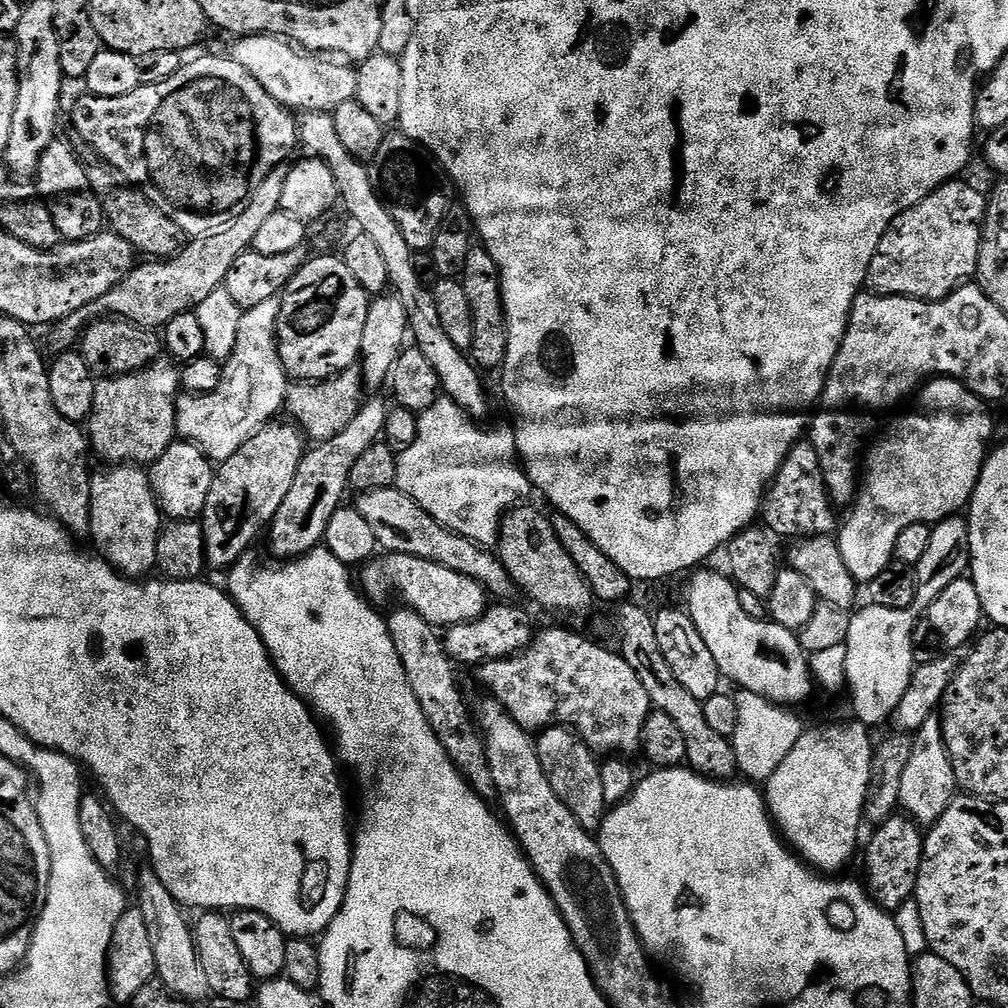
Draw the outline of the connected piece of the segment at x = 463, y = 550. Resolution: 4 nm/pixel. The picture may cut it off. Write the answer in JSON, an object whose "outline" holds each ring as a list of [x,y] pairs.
{"outline":[[[393,486],[382,490],[370,490],[359,493],[355,497],[354,506],[358,514],[370,525],[377,545],[385,553],[397,552],[410,554],[414,558],[426,558],[426,562],[434,562],[438,566],[446,566],[446,570],[454,570],[466,578],[474,578],[492,598],[508,598],[514,592],[512,579],[508,577],[506,566],[502,566],[499,555],[495,551],[482,548],[472,540],[462,538],[456,532],[443,528],[418,502],[414,502],[399,488]]]}

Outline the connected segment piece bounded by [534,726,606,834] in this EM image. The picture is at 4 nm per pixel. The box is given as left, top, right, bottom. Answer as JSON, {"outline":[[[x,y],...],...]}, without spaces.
{"outline":[[[545,728],[535,737],[534,743],[538,762],[542,762],[542,770],[546,774],[546,782],[550,782],[550,790],[554,790],[562,806],[574,814],[585,832],[595,833],[606,815],[606,805],[602,798],[601,761],[571,728]]]}

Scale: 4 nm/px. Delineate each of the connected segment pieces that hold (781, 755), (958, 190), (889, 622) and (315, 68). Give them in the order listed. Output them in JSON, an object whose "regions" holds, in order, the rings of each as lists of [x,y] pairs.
{"regions":[[[[737,691],[734,699],[738,710],[738,726],[734,726],[734,734],[730,739],[739,775],[748,782],[767,782],[774,770],[782,766],[786,754],[794,750],[794,742],[798,742],[798,738],[806,730],[806,724],[792,713],[795,711],[773,704],[753,692]]],[[[957,178],[949,183],[943,184],[942,187],[934,189],[928,197],[922,202],[918,202],[918,206],[914,206],[910,210],[900,212],[898,218],[894,218],[894,222],[886,230],[886,234],[878,242],[878,250],[874,254],[874,258],[870,262],[870,270],[868,271],[868,279],[866,288],[869,293],[878,296],[909,296],[912,300],[945,300],[947,296],[960,287],[961,284],[969,283],[976,275],[976,267],[978,266],[978,246],[980,245],[980,225],[984,223],[984,211],[988,205],[985,193],[979,192],[976,188],[971,188],[968,184],[963,184],[963,179]]],[[[961,515],[949,516],[933,525],[929,548],[922,554],[921,561],[914,567],[915,572],[915,596],[911,606],[902,610],[891,610],[882,606],[863,605],[856,614],[849,617],[849,628],[846,646],[846,683],[852,696],[853,717],[863,722],[869,728],[875,728],[891,719],[898,702],[902,700],[902,694],[909,688],[910,678],[915,672],[916,658],[914,658],[914,630],[920,618],[927,613],[934,599],[950,586],[951,582],[961,579],[969,569],[971,560],[969,558],[969,528],[967,521]]],[[[263,34],[242,36],[235,42],[237,44],[233,46],[230,58],[245,68],[256,79],[258,86],[274,98],[274,102],[293,113],[334,113],[342,102],[356,98],[356,68],[339,59],[305,54],[282,38]]]]}

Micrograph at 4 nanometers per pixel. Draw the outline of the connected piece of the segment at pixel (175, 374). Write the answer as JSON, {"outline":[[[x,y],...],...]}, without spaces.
{"outline":[[[158,358],[141,372],[128,376],[97,379],[94,406],[86,421],[91,451],[112,466],[125,462],[151,466],[178,439],[176,401],[181,392],[180,368],[168,358]]]}

